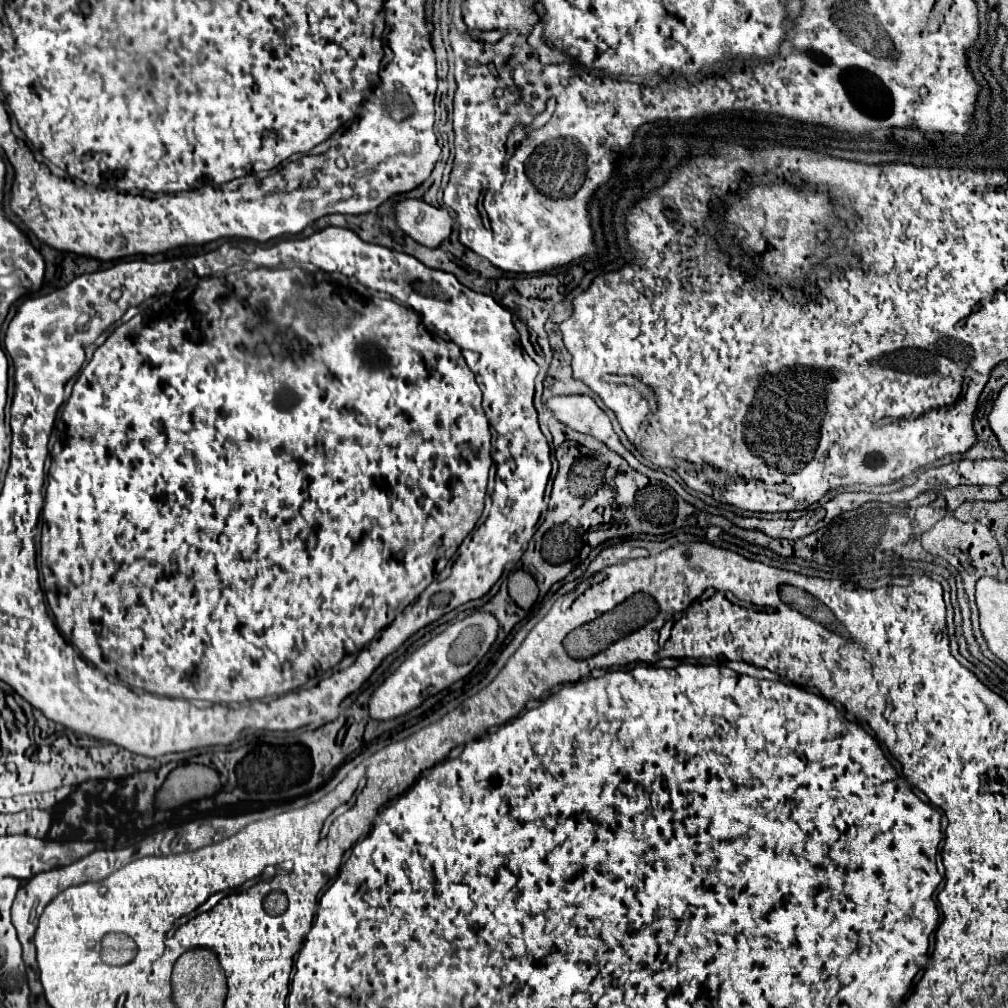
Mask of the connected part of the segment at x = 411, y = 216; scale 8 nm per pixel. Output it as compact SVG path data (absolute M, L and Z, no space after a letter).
M401 200L397 204L397 226L427 248L437 248L451 234L451 224L447 210L433 208L423 200Z

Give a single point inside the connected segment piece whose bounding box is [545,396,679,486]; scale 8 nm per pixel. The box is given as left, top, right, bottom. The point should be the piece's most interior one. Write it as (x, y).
(581, 413)

